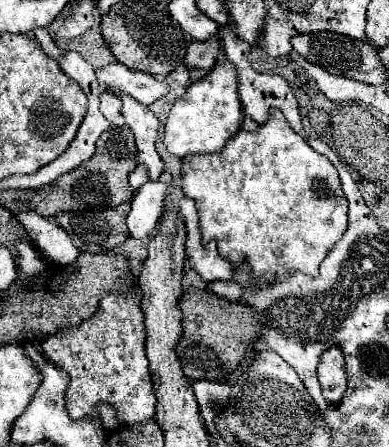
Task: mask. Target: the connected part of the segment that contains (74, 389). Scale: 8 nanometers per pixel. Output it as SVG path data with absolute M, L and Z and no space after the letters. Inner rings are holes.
M136 285L132 297L104 297L92 321L86 321L72 331L60 331L58 335L52 335L42 343L42 349L50 357L50 361L70 373L70 383L66 389L66 409L72 419L86 415L98 417L98 413L94 411L96 403L114 405L118 417L126 425L144 423L154 417L156 397L152 391L144 343L144 315L140 311L140 291ZM114 393L116 401L108 401Z

